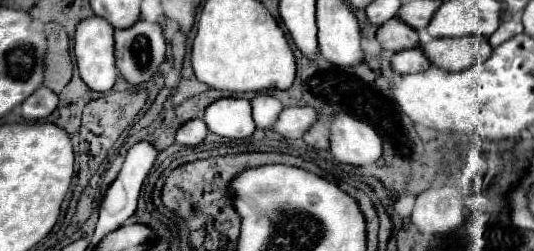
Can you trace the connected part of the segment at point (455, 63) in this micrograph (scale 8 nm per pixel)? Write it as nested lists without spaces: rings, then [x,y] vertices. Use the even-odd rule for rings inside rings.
[[[476,35],[458,39],[432,39],[422,45],[422,51],[432,65],[448,73],[464,71],[476,63],[484,63],[492,55],[488,39]]]

